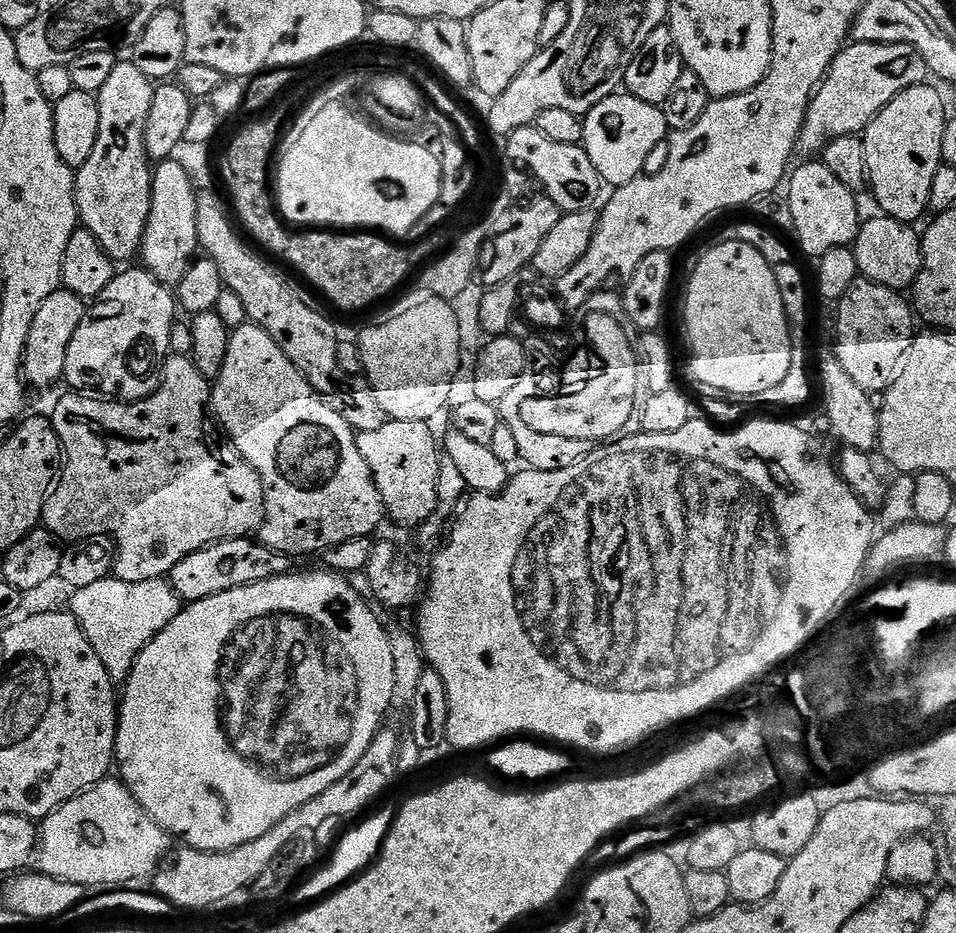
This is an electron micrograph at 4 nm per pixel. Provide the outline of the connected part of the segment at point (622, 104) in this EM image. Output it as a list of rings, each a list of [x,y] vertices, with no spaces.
[[[617,94],[607,96],[583,117],[584,142],[594,170],[598,170],[605,185],[619,186],[636,179],[645,171],[644,163],[652,156],[656,147],[665,143],[670,129],[663,111],[657,105],[642,102],[636,96]]]

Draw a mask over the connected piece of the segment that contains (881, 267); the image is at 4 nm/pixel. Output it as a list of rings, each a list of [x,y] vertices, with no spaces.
[[[876,214],[873,220],[865,219],[854,241],[860,276],[865,281],[881,284],[887,288],[911,289],[915,285],[920,269],[924,266],[922,236],[914,229],[912,224],[904,224],[901,220],[883,214]]]

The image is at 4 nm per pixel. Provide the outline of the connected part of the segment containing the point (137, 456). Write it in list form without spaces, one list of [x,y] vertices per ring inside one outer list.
[[[169,355],[164,361],[160,385],[144,400],[121,402],[116,398],[97,398],[92,394],[68,394],[56,404],[56,409],[50,412],[50,419],[55,428],[62,449],[62,471],[55,481],[54,487],[44,501],[42,524],[47,531],[57,538],[83,538],[86,536],[111,536],[116,541],[115,579],[122,582],[150,582],[163,580],[190,554],[208,548],[212,544],[220,544],[224,540],[242,540],[251,537],[259,529],[264,519],[264,487],[258,474],[240,456],[240,451],[230,442],[219,440],[212,433],[213,421],[210,419],[210,401],[212,399],[212,384],[200,373],[198,366],[187,355]]]

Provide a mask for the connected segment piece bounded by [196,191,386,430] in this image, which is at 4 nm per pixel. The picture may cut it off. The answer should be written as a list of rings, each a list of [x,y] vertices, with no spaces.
[[[201,191],[196,198],[198,206],[196,225],[198,226],[200,248],[203,251],[208,251],[205,252],[207,259],[213,260],[218,266],[224,279],[224,287],[234,290],[234,294],[238,294],[238,298],[242,298],[249,321],[257,324],[262,330],[266,330],[266,334],[270,334],[270,338],[274,338],[274,342],[278,342],[282,354],[286,354],[286,358],[290,358],[292,365],[307,378],[308,383],[321,396],[331,397],[331,392],[336,395],[335,403],[343,409],[349,426],[354,430],[377,428],[386,419],[386,409],[380,403],[376,387],[368,381],[367,376],[363,374],[351,376],[338,366],[335,326],[314,305],[307,304],[300,297],[300,292],[292,285],[287,271],[279,272],[275,268],[275,266],[277,267],[275,263],[267,264],[263,260],[265,257],[259,251],[251,252],[240,241],[241,233],[239,231],[236,233],[232,229],[233,221],[226,211],[225,201],[221,200],[212,192]]]

